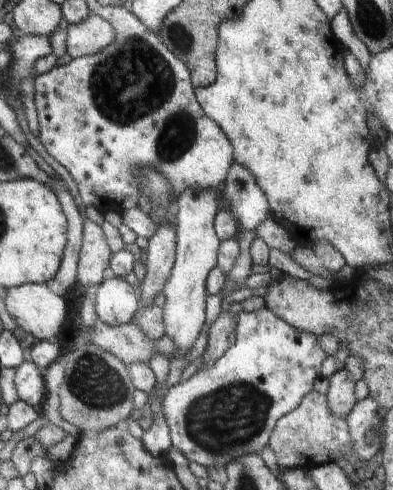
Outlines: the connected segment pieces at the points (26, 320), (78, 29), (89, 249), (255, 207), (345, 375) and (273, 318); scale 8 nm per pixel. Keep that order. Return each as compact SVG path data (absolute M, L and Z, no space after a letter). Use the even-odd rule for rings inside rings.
M28 283L9 290L7 305L20 327L42 341L57 340L70 306L50 286Z
M93 12L86 21L69 25L67 50L75 59L102 53L116 40L116 28L108 19Z
M85 221L85 241L79 264L79 281L85 286L98 286L106 281L106 270L115 257L110 242L99 223Z
M234 164L228 170L224 196L226 206L236 216L241 230L256 230L256 226L270 215L268 200L256 184L256 178L240 164Z
M346 369L336 371L330 378L330 389L326 394L332 414L338 418L347 418L357 402L354 394L355 383L351 373Z
M267 307L258 312L240 312L235 332L236 342L229 346L225 356L216 360L214 366L202 366L189 380L170 388L164 398L164 418L168 420L175 447L189 461L206 469L225 468L240 456L260 454L269 445L278 420L298 408L300 400L313 391L322 364L329 357L318 342L319 336L296 330Z

